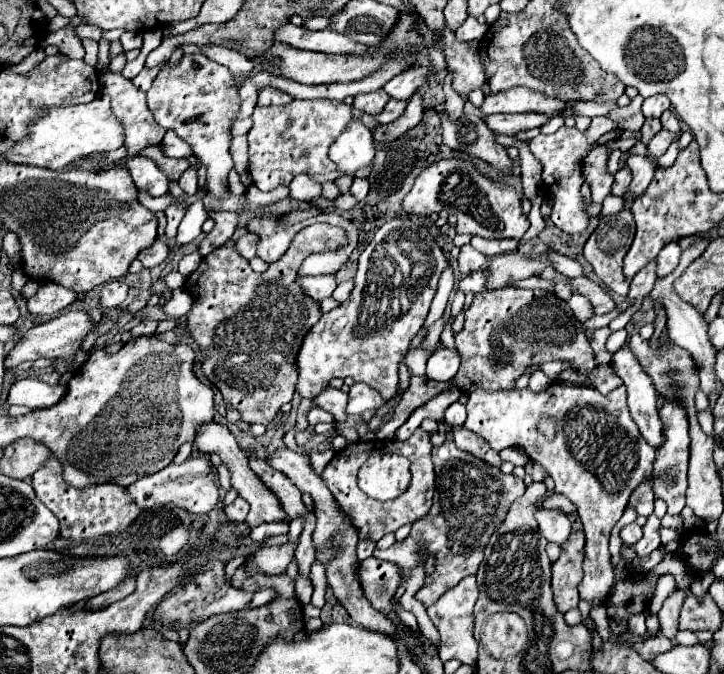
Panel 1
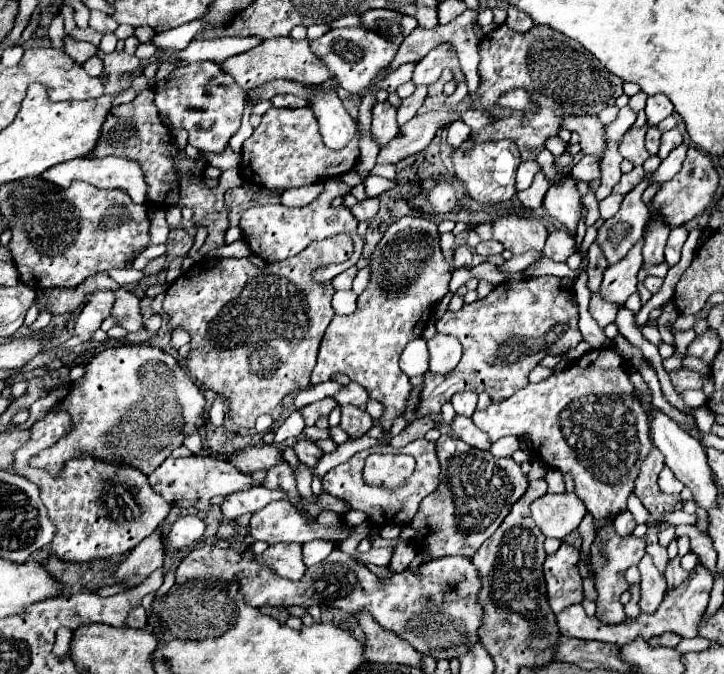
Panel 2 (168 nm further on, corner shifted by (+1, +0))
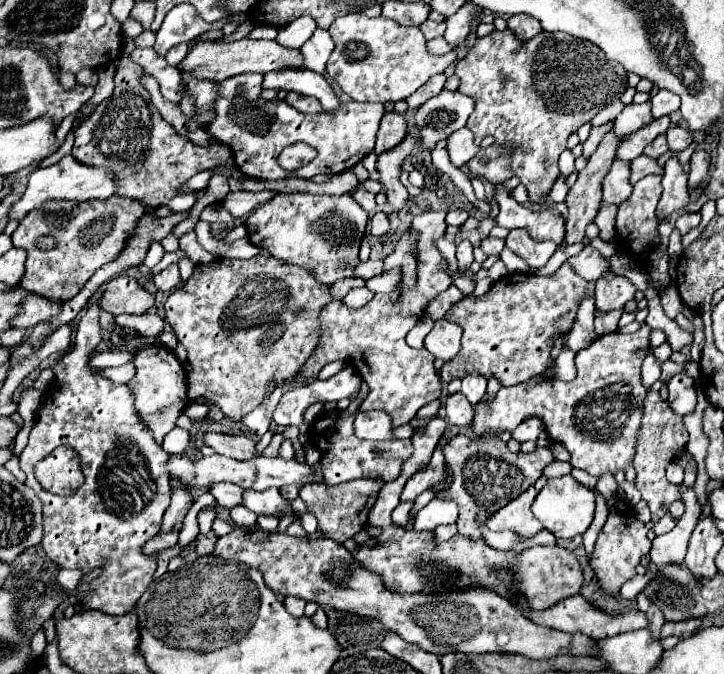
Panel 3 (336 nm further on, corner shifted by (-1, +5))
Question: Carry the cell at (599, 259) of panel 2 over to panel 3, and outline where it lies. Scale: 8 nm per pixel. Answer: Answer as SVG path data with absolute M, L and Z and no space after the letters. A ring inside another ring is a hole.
M561 264L553 276L507 274L495 282L485 296L459 300L445 318L463 328L463 346L461 352L441 368L441 380L447 384L475 372L487 380L497 378L503 386L515 386L539 376L549 364L549 352L555 340L571 330L579 302L583 302L587 294L593 296L593 292L595 282L577 278L567 264Z

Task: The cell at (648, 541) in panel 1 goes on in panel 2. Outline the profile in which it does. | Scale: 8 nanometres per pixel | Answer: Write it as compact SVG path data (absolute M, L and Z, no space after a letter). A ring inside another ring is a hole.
M645 555L639 563L641 571L641 599L639 599L639 609L643 613L653 613L661 605L665 591L667 591L667 581L659 573L659 569L653 565L653 559Z

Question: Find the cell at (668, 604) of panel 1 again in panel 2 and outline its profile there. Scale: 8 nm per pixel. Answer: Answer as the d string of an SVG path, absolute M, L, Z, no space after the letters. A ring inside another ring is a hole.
M677 555L675 559L669 559L669 561L667 561L667 565L665 565L665 571L663 571L663 575L665 575L665 579L667 579L667 585L669 585L669 589L677 587L677 583L681 583L681 581L685 581L685 579L689 577L689 573L681 569L681 565L679 565L679 559L681 559L681 557Z

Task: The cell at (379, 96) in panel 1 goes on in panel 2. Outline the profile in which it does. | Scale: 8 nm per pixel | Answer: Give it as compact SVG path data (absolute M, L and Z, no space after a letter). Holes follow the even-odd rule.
M377 103L373 107L373 123L371 123L373 141L379 147L385 147L397 133L399 133L397 111L391 107L391 103Z

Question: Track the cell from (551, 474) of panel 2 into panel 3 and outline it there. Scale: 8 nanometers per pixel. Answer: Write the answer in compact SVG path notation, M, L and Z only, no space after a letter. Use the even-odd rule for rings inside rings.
M573 468L570 474L582 485L590 489L594 488L594 486L596 485L599 479L599 478L590 476L587 472L578 468Z

